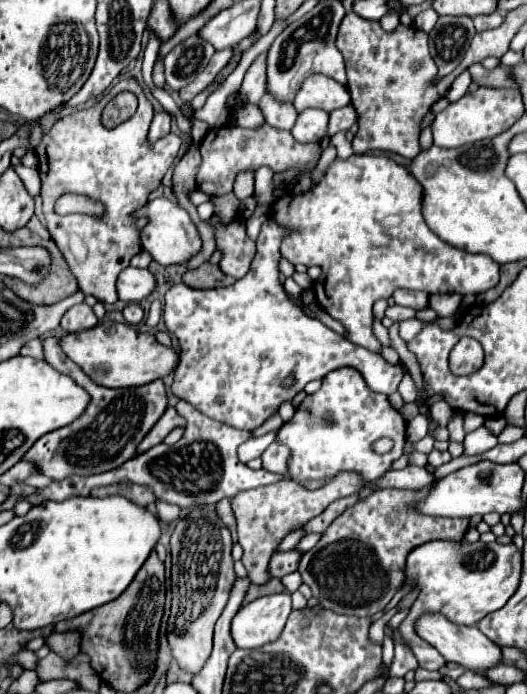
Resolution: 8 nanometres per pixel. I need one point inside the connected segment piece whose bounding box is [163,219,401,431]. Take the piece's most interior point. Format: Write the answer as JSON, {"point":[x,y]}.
{"point":[237,343]}

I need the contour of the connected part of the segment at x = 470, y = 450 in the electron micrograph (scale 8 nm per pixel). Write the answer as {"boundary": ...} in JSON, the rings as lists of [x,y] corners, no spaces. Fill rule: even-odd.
{"boundary":[[[485,427],[471,431],[465,435],[465,455],[477,455],[493,449],[497,445],[497,437],[489,433]]]}

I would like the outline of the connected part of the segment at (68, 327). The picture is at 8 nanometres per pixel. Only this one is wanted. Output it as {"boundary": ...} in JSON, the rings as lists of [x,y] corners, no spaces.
{"boundary":[[[85,303],[73,305],[61,319],[61,329],[65,333],[77,333],[77,331],[83,331],[83,329],[89,329],[95,325],[97,325],[97,317],[91,311],[91,307]]]}

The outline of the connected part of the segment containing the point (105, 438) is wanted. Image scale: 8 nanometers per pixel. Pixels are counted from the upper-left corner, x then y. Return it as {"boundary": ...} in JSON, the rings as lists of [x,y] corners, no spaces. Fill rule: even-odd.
{"boundary":[[[47,337],[43,341],[43,349],[45,349],[45,361],[51,367],[55,367],[59,373],[73,377],[75,383],[89,393],[91,401],[89,401],[89,407],[81,413],[81,417],[77,417],[73,423],[37,439],[37,443],[27,451],[25,459],[37,463],[39,473],[55,481],[71,477],[75,473],[77,475],[105,473],[129,461],[135,455],[135,449],[141,443],[141,439],[149,433],[149,429],[157,423],[157,419],[167,409],[167,393],[165,393],[163,381],[157,379],[141,387],[111,391],[107,387],[95,385],[81,371],[81,367],[73,365],[73,361],[63,359],[63,351],[57,347],[55,337]]]}

